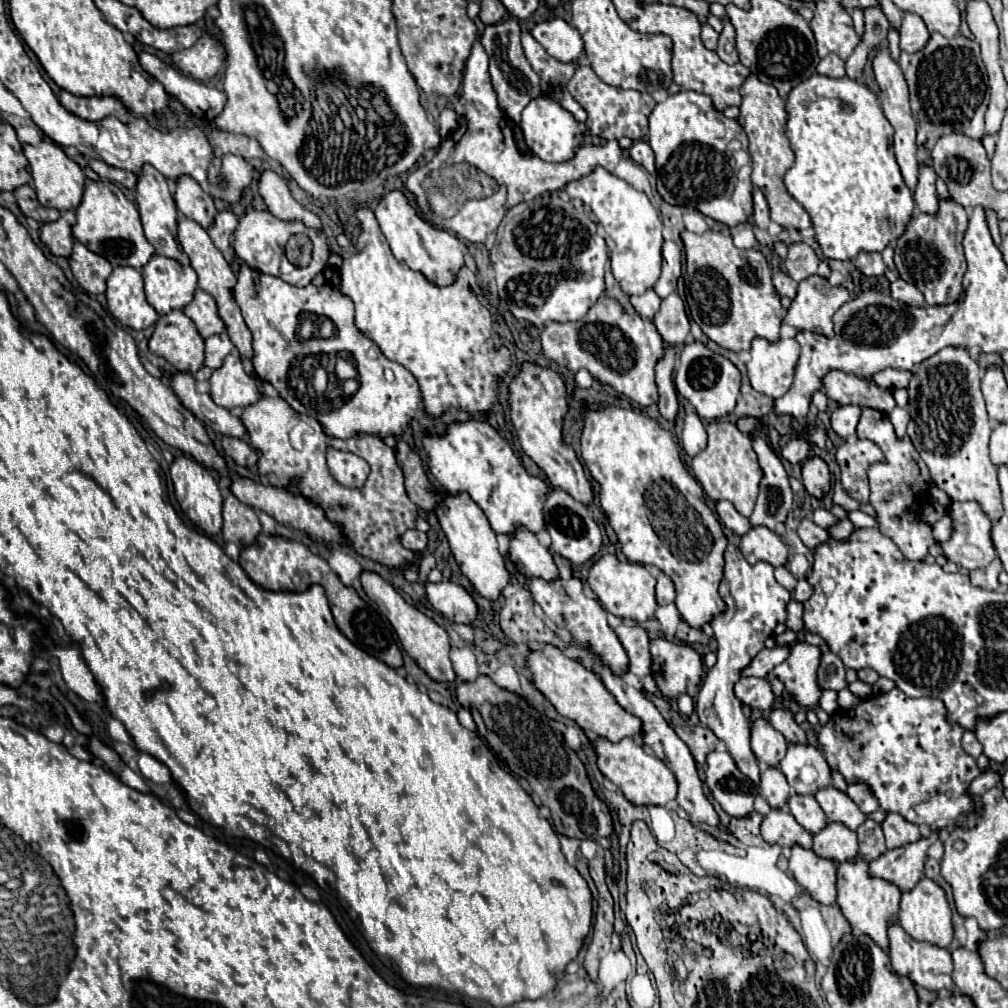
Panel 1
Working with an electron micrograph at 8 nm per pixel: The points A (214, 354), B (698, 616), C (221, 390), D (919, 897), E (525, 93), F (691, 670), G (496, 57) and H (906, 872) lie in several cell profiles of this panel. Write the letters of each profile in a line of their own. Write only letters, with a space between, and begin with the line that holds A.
A
B
C
D
E G
F
H

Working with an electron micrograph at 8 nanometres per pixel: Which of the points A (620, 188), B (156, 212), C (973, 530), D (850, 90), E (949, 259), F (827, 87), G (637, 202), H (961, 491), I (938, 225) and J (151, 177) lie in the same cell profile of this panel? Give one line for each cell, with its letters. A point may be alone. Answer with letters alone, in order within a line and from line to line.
A G
B J
C
D F
E I
H

